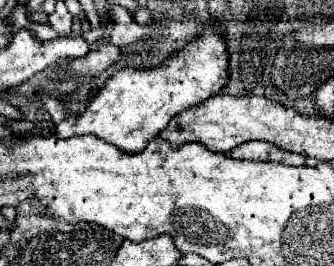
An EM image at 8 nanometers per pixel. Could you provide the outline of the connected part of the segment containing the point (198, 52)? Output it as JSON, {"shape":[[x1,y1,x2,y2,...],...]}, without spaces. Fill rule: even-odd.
{"shape":[[204,28,204,32,188,42,184,50,172,54,164,66,156,66,156,70,122,68,116,72,80,116,70,114,60,100,48,94,40,94,40,100,56,124,54,134,58,138,92,134,100,140,110,140,110,144,124,152,134,154,144,150,146,142,156,138,178,112,202,104,206,98,218,94,228,84,228,78,230,66,224,32,218,28]]}

